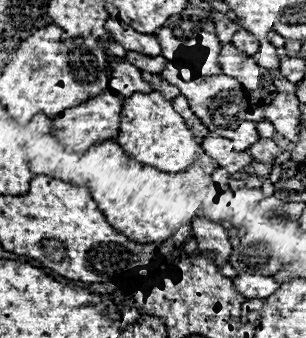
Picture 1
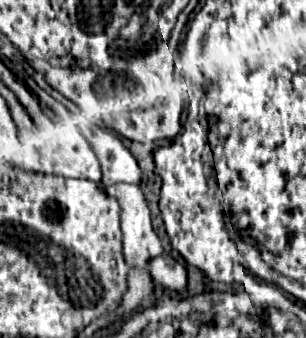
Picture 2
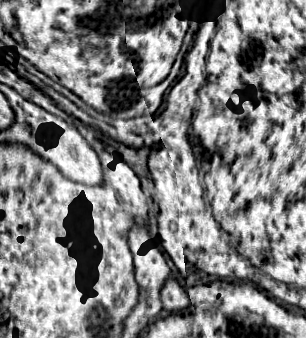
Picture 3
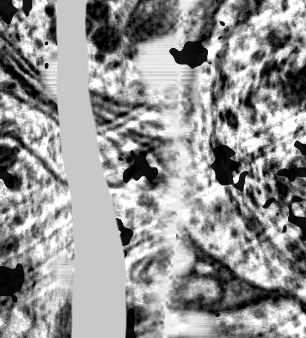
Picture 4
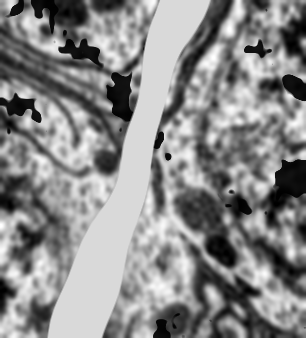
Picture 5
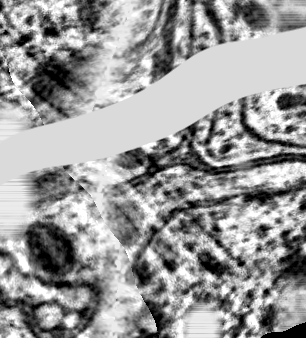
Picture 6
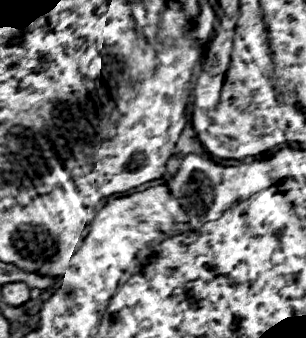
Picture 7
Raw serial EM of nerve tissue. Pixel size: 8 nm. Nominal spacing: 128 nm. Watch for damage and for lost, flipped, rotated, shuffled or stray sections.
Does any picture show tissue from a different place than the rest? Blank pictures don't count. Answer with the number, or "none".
1

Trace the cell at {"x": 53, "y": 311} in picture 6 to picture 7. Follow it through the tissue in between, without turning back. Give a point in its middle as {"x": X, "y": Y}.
{"x": 17, "y": 293}

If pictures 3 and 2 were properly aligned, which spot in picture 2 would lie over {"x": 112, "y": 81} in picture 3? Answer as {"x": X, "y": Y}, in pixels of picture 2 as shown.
{"x": 105, "y": 77}

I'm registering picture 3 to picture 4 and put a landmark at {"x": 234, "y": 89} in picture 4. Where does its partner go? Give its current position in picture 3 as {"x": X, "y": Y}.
{"x": 226, "y": 83}

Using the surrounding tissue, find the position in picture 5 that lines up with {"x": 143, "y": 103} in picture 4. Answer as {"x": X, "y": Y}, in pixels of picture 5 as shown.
{"x": 97, "y": 80}

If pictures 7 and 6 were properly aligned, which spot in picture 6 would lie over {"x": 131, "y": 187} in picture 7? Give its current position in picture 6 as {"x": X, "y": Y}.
{"x": 125, "y": 192}

